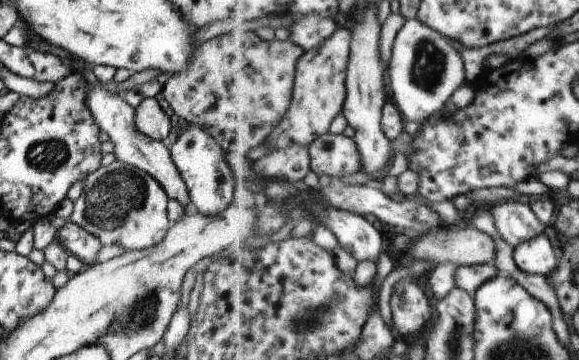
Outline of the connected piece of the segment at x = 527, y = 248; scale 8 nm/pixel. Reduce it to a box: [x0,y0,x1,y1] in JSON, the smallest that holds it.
[514,235,560,276]

